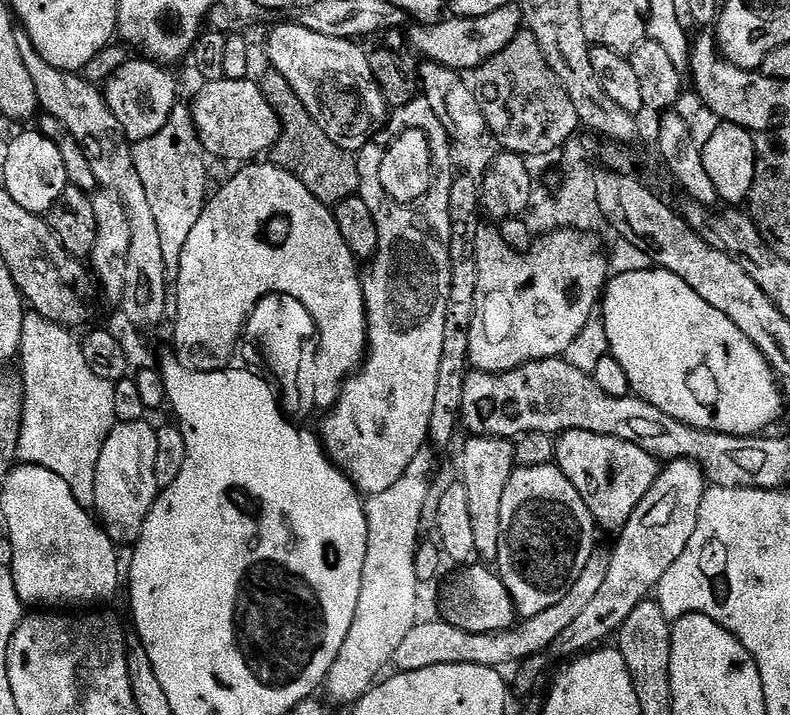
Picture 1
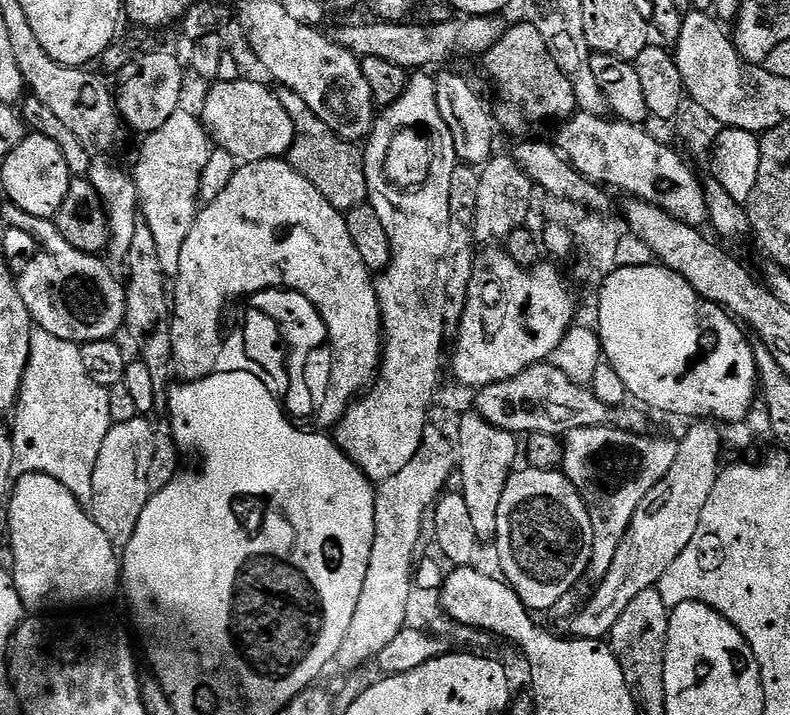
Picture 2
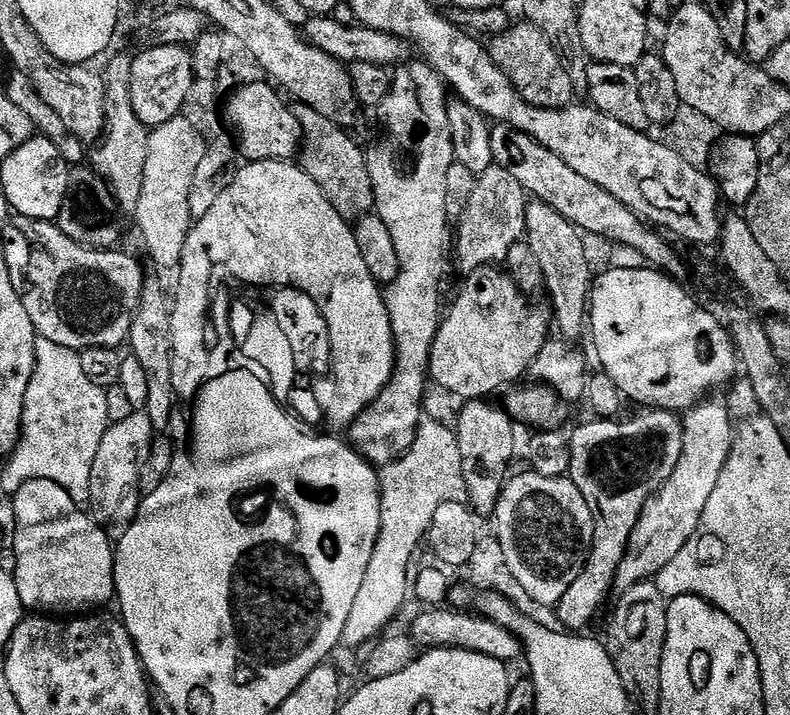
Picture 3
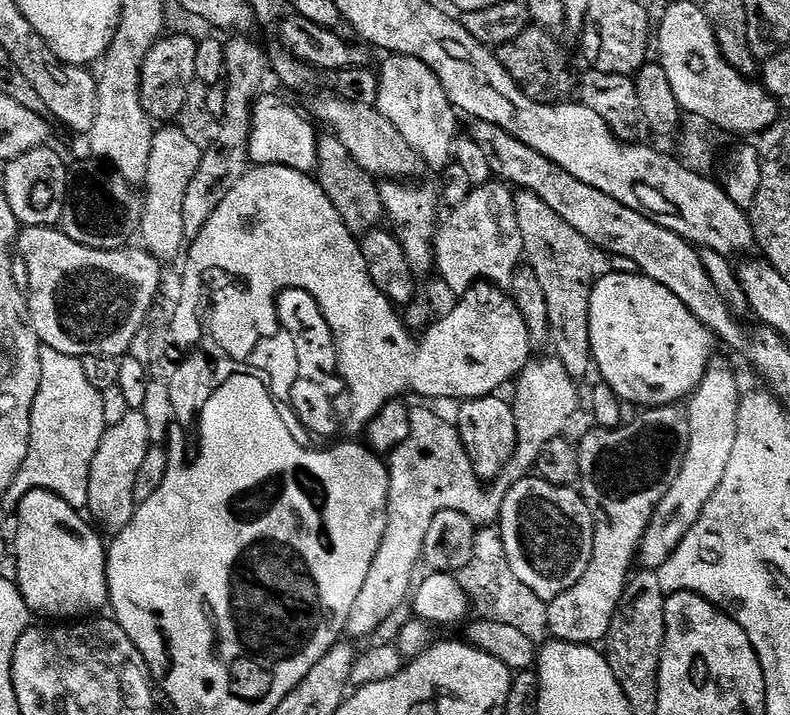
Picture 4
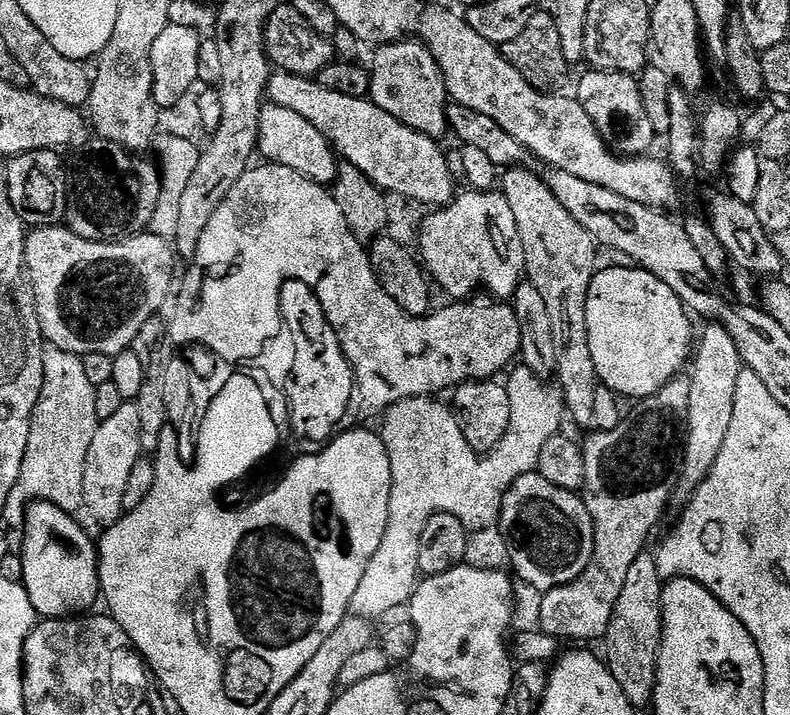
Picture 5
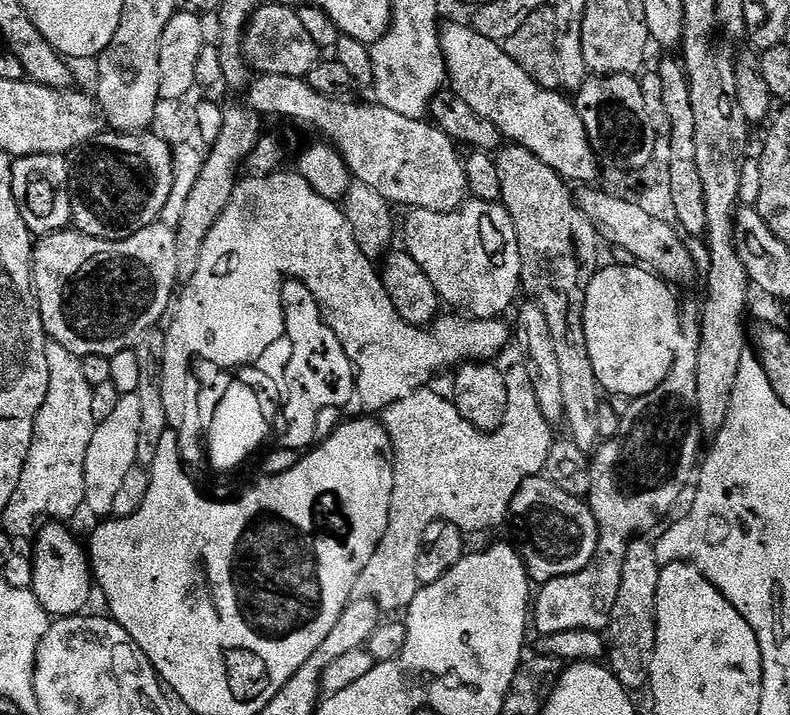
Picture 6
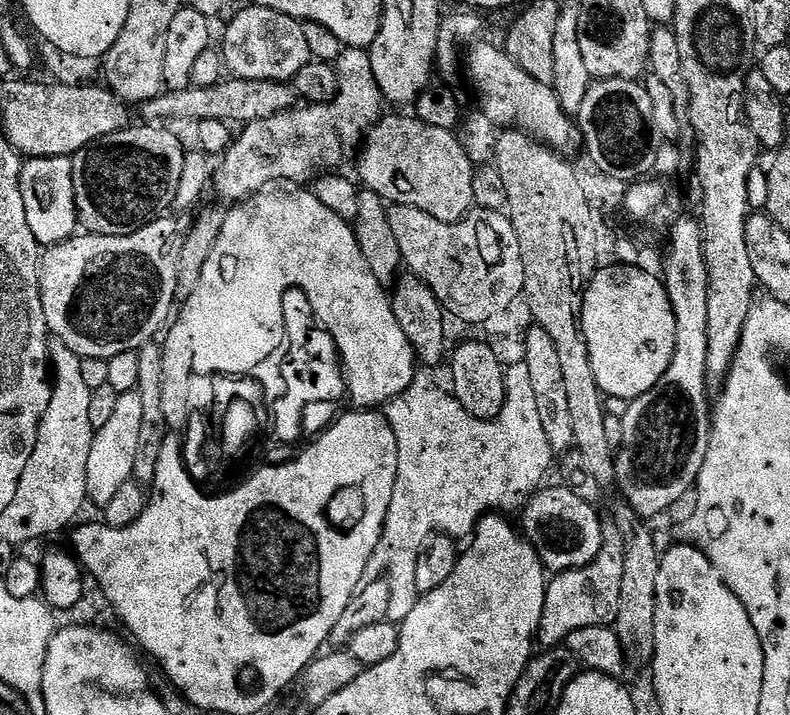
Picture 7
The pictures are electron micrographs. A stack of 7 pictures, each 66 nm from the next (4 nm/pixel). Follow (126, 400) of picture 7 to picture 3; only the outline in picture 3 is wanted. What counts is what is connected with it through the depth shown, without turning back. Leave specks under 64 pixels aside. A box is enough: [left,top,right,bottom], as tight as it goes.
[90,410,154,538]

